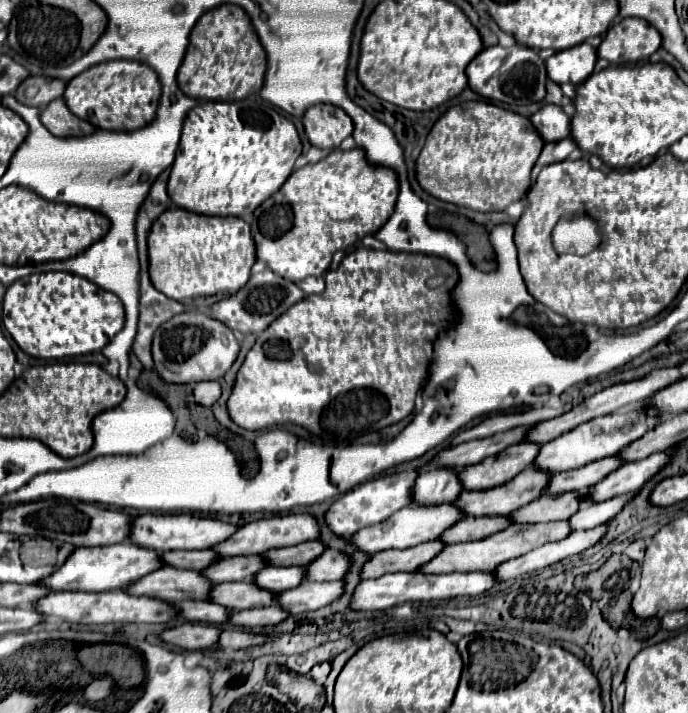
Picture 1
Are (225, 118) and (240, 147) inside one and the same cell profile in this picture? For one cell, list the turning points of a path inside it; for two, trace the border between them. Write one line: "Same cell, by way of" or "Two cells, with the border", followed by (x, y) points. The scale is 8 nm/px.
Same cell, by way of (222, 129), (234, 134), (240, 145)

